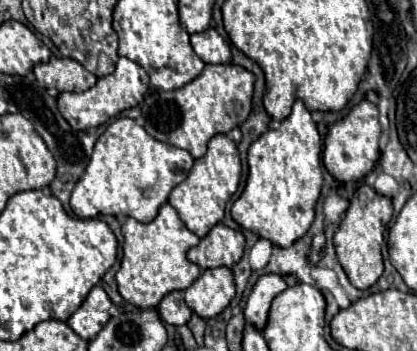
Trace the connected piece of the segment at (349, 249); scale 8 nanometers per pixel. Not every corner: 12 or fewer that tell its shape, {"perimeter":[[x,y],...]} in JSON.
{"perimeter":[[357,188],[335,232],[337,258],[359,288],[383,274],[393,206]]}

